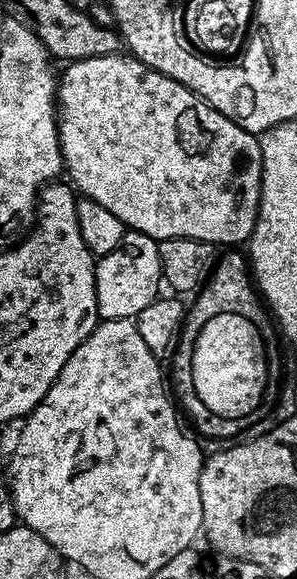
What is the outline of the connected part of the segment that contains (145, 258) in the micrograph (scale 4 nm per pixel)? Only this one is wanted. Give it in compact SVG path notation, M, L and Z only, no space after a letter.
M126 230L121 244L111 253L100 256L95 263L95 293L97 294L97 313L101 319L136 320L147 305L159 298L161 262L159 261L158 240L138 231Z

